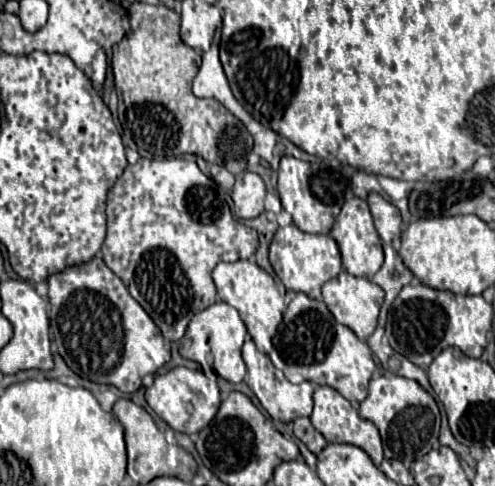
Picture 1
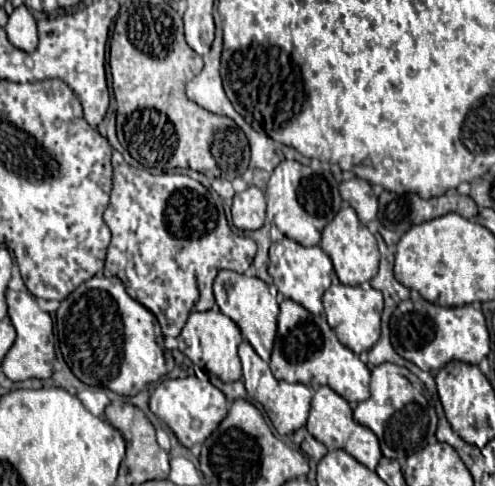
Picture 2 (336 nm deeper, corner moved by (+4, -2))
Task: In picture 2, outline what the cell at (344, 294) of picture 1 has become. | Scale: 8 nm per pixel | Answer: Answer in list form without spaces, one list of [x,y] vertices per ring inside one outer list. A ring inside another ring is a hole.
[[[333,284],[323,294],[323,306],[329,326],[335,330],[339,342],[353,350],[355,354],[371,350],[381,334],[381,310],[383,310],[383,294],[375,288],[363,290],[361,286],[345,286],[345,284]]]

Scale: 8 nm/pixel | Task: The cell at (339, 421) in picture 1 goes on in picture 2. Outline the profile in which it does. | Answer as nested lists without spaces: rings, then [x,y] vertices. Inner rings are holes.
[[[319,386],[315,390],[313,402],[311,402],[311,412],[309,412],[309,420],[307,420],[307,430],[311,436],[315,436],[319,442],[323,442],[329,450],[341,448],[347,454],[351,454],[355,460],[359,460],[363,466],[367,466],[369,470],[375,470],[381,458],[381,448],[379,448],[379,440],[375,438],[375,434],[357,424],[353,420],[351,414],[351,406],[347,400],[343,400],[337,392],[333,392],[329,386]]]

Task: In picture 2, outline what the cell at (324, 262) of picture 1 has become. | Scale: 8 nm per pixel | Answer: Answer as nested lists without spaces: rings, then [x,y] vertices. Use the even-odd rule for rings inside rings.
[[[283,238],[279,244],[273,244],[269,250],[269,256],[271,256],[269,274],[273,276],[279,294],[283,294],[283,298],[287,300],[301,304],[311,314],[323,314],[321,296],[331,286],[331,278],[333,278],[333,264],[329,256],[319,246],[305,248],[293,242],[291,238]]]

